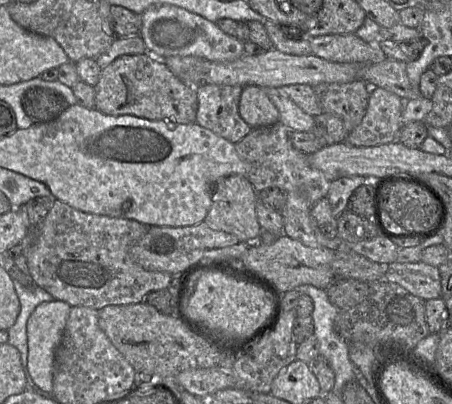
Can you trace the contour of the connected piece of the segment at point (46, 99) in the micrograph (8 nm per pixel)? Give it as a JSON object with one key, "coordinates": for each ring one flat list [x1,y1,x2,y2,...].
{"coordinates":[[30,89,23,96,23,108,34,123,52,121,69,106,59,93,51,89]]}

